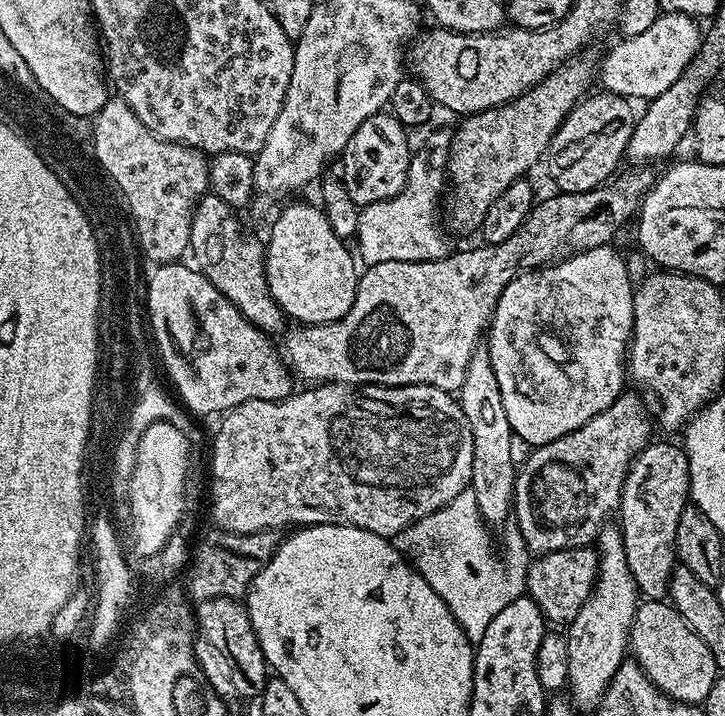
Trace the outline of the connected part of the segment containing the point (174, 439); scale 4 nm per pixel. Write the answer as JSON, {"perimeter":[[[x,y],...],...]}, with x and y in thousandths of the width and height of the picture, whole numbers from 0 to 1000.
{"perimeter":[[[239,588],[208,591],[190,620],[174,707],[178,707],[182,723],[185,771],[196,779],[219,774],[228,757],[244,742],[244,733],[254,721],[262,617],[246,596]]]}

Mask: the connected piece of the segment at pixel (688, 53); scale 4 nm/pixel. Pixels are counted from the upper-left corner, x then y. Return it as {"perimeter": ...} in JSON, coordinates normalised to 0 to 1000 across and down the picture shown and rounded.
{"perimeter":[[[916,17],[894,42],[879,50],[855,53],[855,57],[840,70],[833,91],[829,95],[826,91],[825,95],[825,112],[828,106],[829,115],[833,116],[832,127],[870,137],[873,141],[887,138],[888,142],[902,140],[917,130],[930,115],[934,115],[942,95],[964,70],[968,52],[960,34],[964,32],[946,20]]]}

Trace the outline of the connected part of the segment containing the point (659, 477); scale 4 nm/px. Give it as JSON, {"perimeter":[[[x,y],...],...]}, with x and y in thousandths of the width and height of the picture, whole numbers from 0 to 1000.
{"perimeter":[[[895,619],[892,626],[872,640],[866,661],[858,679],[855,708],[852,711],[852,736],[858,746],[858,757],[863,768],[863,785],[869,791],[869,802],[874,802],[879,828],[897,838],[916,838],[921,830],[928,793],[934,792],[932,747],[935,746],[935,723],[941,723],[941,712],[950,708],[952,689],[949,675],[949,637],[942,624],[932,620]]]}

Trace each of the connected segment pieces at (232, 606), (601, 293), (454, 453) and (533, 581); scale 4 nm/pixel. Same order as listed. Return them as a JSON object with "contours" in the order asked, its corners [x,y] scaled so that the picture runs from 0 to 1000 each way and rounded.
{"contours":[[[[290,835],[274,839],[269,845],[268,856],[274,887],[281,887],[281,894],[292,904],[299,925],[309,932],[310,953],[331,972],[357,973],[364,954],[372,947],[372,934],[350,885],[341,848],[330,837]]],[[[848,345],[815,346],[807,352],[797,352],[793,358],[781,358],[749,374],[737,374],[732,380],[719,380],[692,405],[679,436],[676,457],[670,464],[670,485],[673,499],[681,511],[681,524],[687,527],[687,545],[692,545],[692,567],[698,567],[698,584],[703,584],[703,595],[714,612],[726,612],[730,623],[757,620],[792,601],[797,601],[819,578],[830,578],[836,567],[841,567],[862,546],[863,499],[866,496],[866,476],[872,472],[872,446],[874,444],[874,391],[866,387],[866,369],[848,352]]],[[[451,534],[425,539],[421,547],[404,546],[393,559],[341,559],[339,563],[308,577],[298,616],[292,620],[292,726],[305,743],[368,743],[388,740],[396,732],[481,732],[499,740],[510,740],[531,751],[543,751],[560,735],[599,718],[610,707],[626,701],[637,684],[651,675],[654,651],[654,612],[648,608],[648,589],[637,578],[633,557],[625,549],[611,547],[592,536],[560,536],[535,542],[531,536],[455,536]]],[[[806,761],[746,772],[730,786],[724,825],[742,846],[752,867],[764,874],[782,874],[796,862],[808,835],[817,828],[823,802],[823,779],[821,767]]]]}

